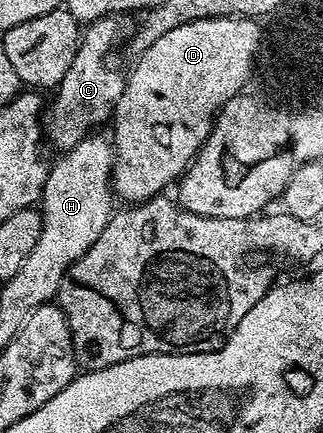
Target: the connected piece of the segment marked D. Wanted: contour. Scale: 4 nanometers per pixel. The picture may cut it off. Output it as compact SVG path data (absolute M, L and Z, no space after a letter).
M205 18L172 32L164 32L160 40L141 51L134 71L126 74L126 87L114 109L112 127L112 153L114 164L110 168L110 181L115 195L123 198L123 203L137 204L159 197L166 185L177 183L193 162L198 149L206 143L206 137L214 127L218 111L228 100L247 89L246 81L254 70L254 57L262 46L259 23L252 18Z

